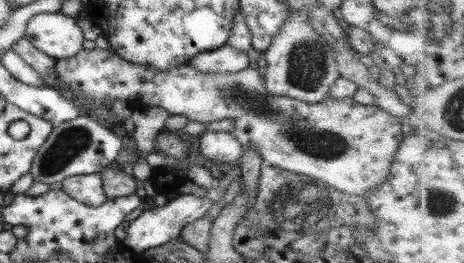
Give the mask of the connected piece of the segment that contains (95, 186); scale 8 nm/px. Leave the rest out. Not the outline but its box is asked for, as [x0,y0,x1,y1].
[59,174,105,207]

